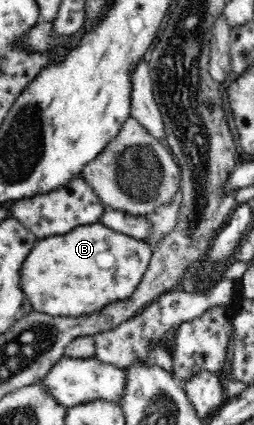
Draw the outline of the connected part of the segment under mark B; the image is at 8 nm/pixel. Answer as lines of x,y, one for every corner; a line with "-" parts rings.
101,223
77,226
67,234
39,239
29,252
21,270
22,288
27,294
33,310
53,317
91,316
101,312
105,306
123,302
134,296
145,278
152,257
152,246
147,241
112,230

